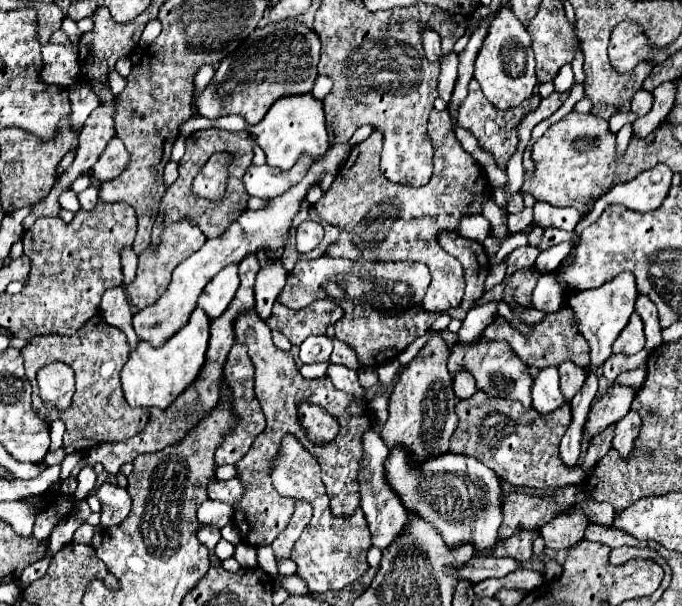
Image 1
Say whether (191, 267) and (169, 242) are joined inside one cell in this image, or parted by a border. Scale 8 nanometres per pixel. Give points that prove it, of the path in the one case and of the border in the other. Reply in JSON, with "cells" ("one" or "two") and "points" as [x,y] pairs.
{"cells":"two","points":[[153,306],[168,289],[172,272],[176,269],[176,266],[194,252],[197,252],[197,249],[202,248],[207,239]]}

